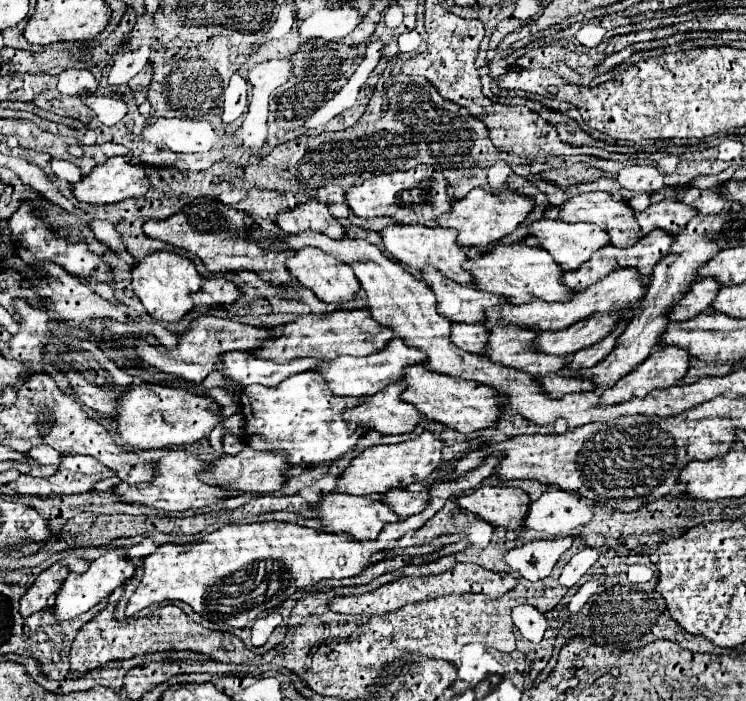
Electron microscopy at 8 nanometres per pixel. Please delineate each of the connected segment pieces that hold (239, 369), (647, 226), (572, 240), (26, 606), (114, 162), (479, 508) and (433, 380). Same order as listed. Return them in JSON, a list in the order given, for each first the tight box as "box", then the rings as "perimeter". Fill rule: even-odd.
[{"box":[222,352,316,386],"perimeter":[[[226,352],[226,356],[222,356],[222,374],[240,386],[250,386],[250,384],[276,386],[282,380],[290,378],[292,374],[314,368],[316,368],[314,358],[298,358],[286,364],[276,364],[260,360],[248,352]]]},{"box":[636,198,696,234],"perimeter":[[[664,198],[662,202],[652,204],[644,212],[636,212],[642,234],[648,234],[658,228],[668,234],[678,234],[696,214],[696,208],[680,202],[678,198]]]},{"box":[530,220,610,270],"perimeter":[[[538,220],[530,226],[530,234],[540,238],[540,246],[546,248],[564,270],[578,270],[598,248],[604,248],[610,244],[610,238],[606,236],[602,228],[598,228],[596,224],[586,224],[586,222],[570,224],[562,220]]]},{"box":[20,556,88,616],"perimeter":[[[66,556],[64,560],[42,570],[40,576],[34,580],[34,584],[20,598],[20,614],[30,616],[42,608],[52,608],[54,596],[58,594],[62,580],[66,580],[70,572],[86,572],[86,568],[88,568],[86,560],[78,556]]]},{"box":[72,156,150,204],"perimeter":[[[124,156],[110,158],[84,176],[78,184],[72,184],[76,200],[88,204],[112,204],[126,198],[140,198],[150,190],[146,166],[130,164]]]},{"box":[456,484,530,530],"perimeter":[[[482,484],[470,494],[458,496],[456,504],[494,526],[518,530],[528,512],[530,498],[520,488]]]},{"box":[402,364,502,432],"perimeter":[[[412,364],[412,368],[406,368],[406,376],[402,378],[402,382],[406,382],[402,400],[416,406],[428,420],[442,422],[450,428],[456,428],[458,432],[488,428],[498,420],[502,410],[502,402],[496,400],[498,392],[494,388],[470,380],[452,380],[448,376],[430,372],[424,364]]]}]

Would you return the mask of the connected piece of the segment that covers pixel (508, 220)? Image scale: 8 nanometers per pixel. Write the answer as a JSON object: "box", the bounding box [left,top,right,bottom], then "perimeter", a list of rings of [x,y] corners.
{"box":[438,188,534,248],"perimeter":[[[474,188],[470,190],[462,200],[458,200],[452,208],[452,214],[442,214],[438,218],[438,226],[450,226],[458,230],[458,244],[462,246],[478,246],[484,248],[488,244],[498,242],[500,238],[512,234],[530,214],[530,210],[534,208],[534,198],[530,196],[522,196],[514,190],[502,190],[498,194],[494,192],[486,192],[482,188]]]}

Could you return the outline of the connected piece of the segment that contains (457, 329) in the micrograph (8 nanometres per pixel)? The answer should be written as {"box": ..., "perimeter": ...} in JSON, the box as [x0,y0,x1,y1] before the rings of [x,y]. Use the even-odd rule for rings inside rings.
{"box":[450,324,488,354],"perimeter":[[[452,324],[452,334],[450,340],[466,352],[472,354],[482,354],[488,342],[488,332],[482,326],[472,326],[472,324]]]}

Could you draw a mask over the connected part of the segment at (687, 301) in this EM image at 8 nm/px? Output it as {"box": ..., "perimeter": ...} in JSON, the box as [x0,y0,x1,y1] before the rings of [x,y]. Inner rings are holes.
{"box":[670,278,720,320],"perimeter":[[[702,278],[692,284],[690,292],[670,312],[670,320],[688,320],[710,308],[714,296],[718,296],[720,284],[710,278]]]}

